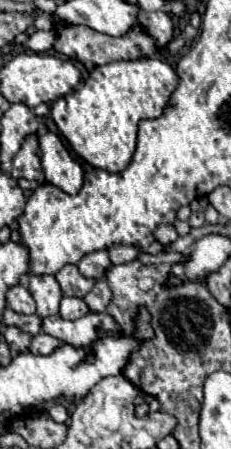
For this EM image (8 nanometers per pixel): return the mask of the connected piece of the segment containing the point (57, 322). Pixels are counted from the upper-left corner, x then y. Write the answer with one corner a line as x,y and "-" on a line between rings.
87,313
81,319
67,321
59,315
43,319
43,333
53,335
55,339
69,343
73,347
89,347
93,341
105,335
119,333
119,325
107,313

